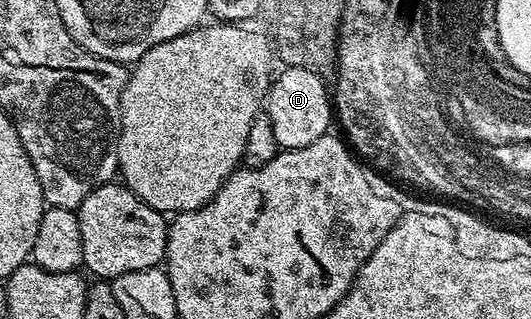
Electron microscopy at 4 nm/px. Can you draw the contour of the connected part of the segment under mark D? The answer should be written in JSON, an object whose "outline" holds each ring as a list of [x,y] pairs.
{"outline":[[[289,67],[283,70],[279,77],[277,74],[270,82],[270,91],[264,102],[264,116],[272,123],[279,150],[308,147],[308,143],[316,143],[316,139],[331,132],[332,97],[322,82],[325,81],[323,74]]]}

